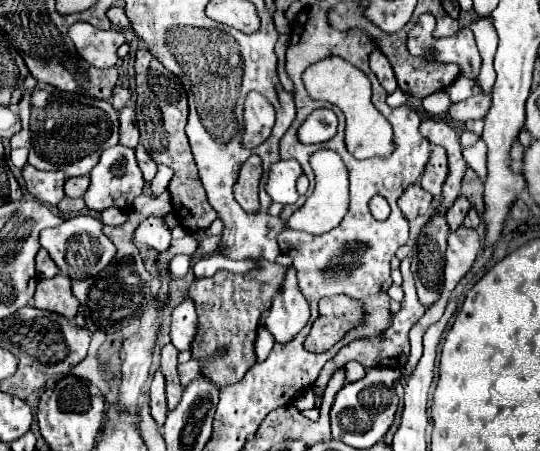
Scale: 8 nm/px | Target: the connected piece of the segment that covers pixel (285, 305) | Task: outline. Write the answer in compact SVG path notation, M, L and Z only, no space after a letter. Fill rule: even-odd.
M288 268L286 280L272 302L270 316L266 318L266 330L278 344L288 344L310 318L310 306L302 292L296 290L296 270Z

